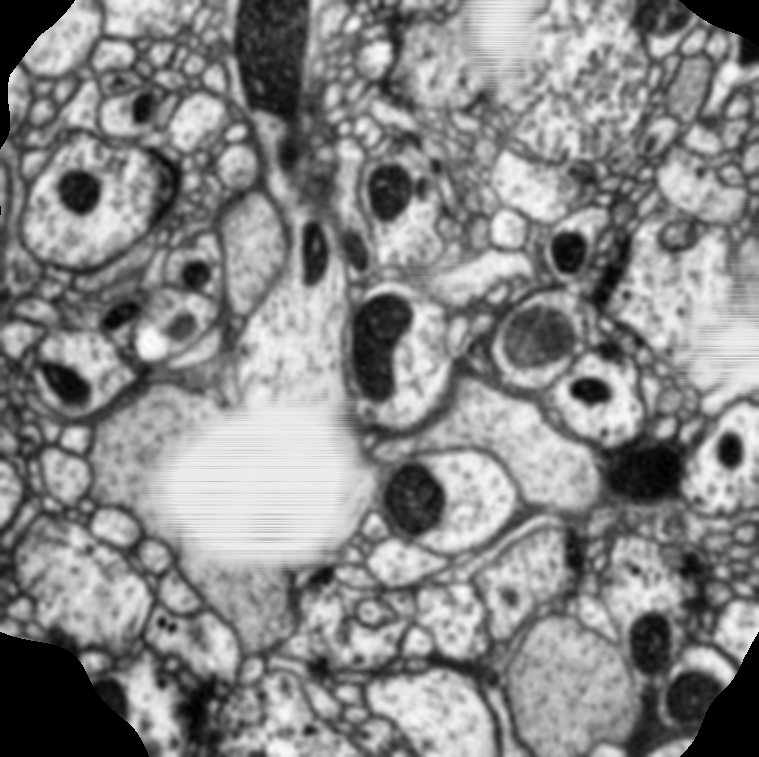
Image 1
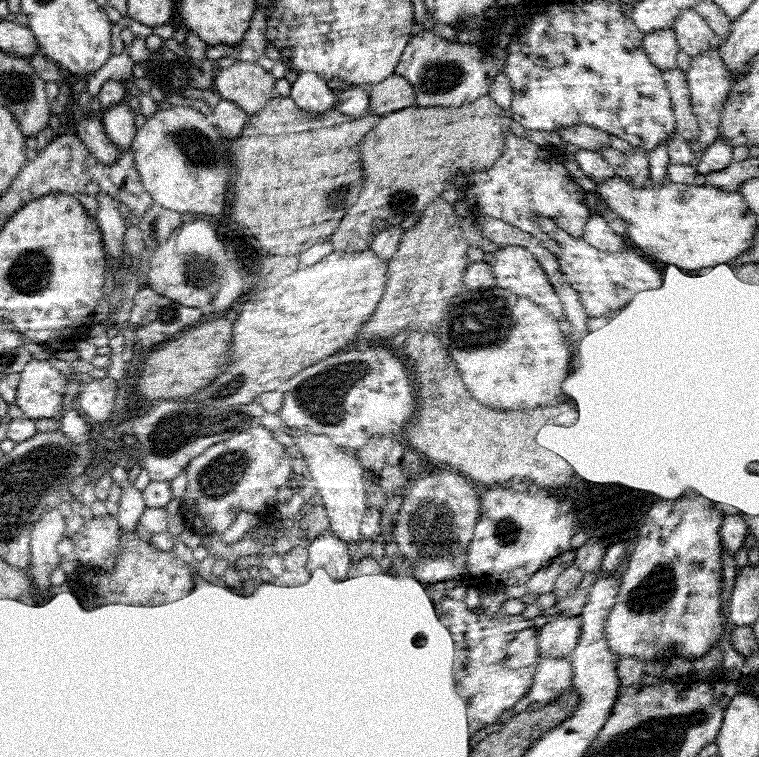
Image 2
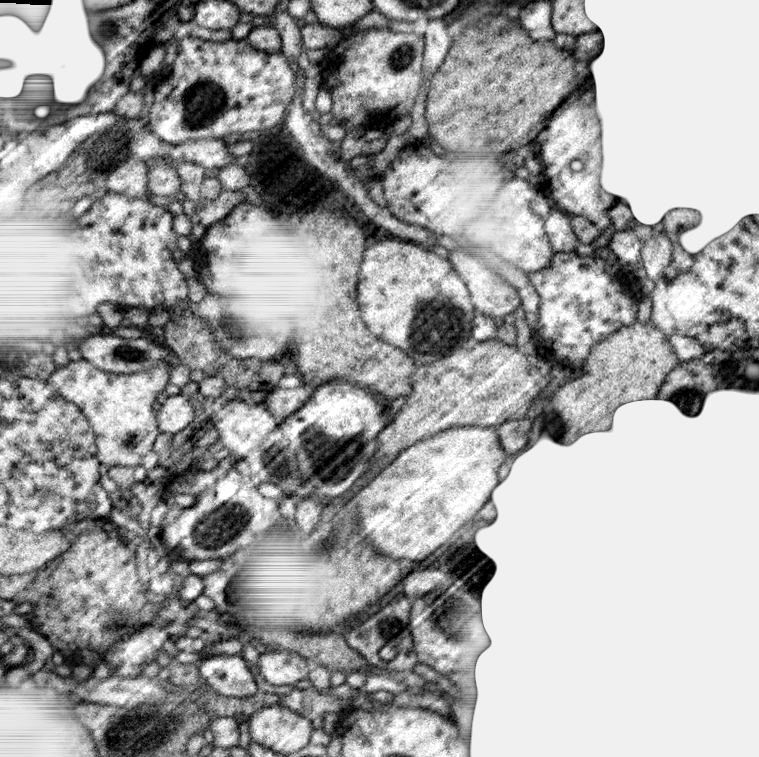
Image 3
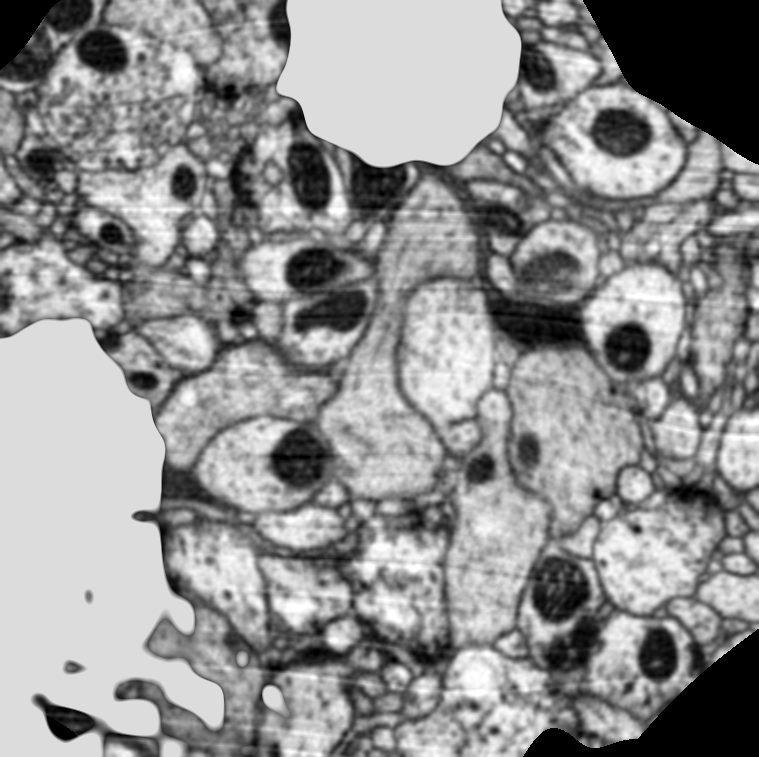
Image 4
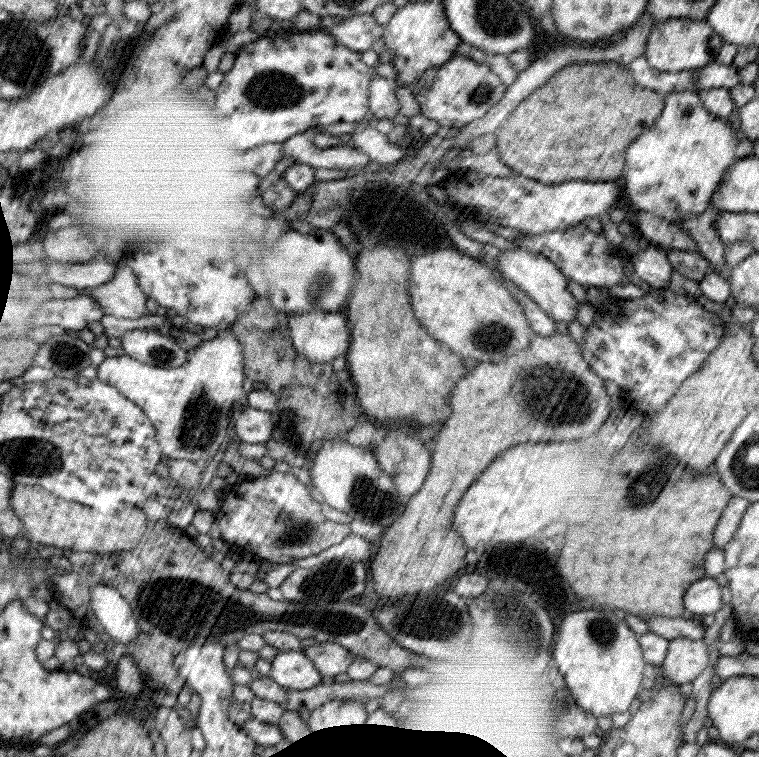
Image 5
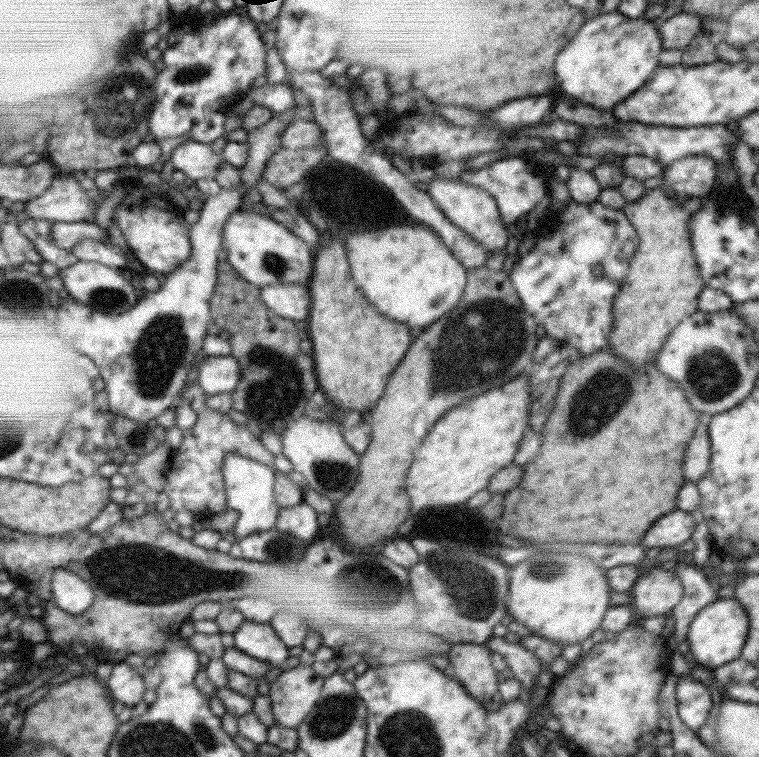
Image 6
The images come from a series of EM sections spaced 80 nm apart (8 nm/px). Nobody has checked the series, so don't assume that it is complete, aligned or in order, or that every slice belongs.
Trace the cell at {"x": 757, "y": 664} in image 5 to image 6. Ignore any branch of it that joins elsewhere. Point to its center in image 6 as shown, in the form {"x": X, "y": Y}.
{"x": 699, "y": 595}

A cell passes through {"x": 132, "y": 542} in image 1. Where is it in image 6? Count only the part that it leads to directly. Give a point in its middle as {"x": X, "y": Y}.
{"x": 674, "y": 530}

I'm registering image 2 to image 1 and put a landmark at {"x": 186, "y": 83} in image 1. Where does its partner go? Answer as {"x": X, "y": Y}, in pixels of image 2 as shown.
{"x": 1, "y": 406}

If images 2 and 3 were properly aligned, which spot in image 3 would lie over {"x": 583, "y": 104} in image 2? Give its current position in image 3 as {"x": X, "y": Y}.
{"x": 690, "y": 271}

